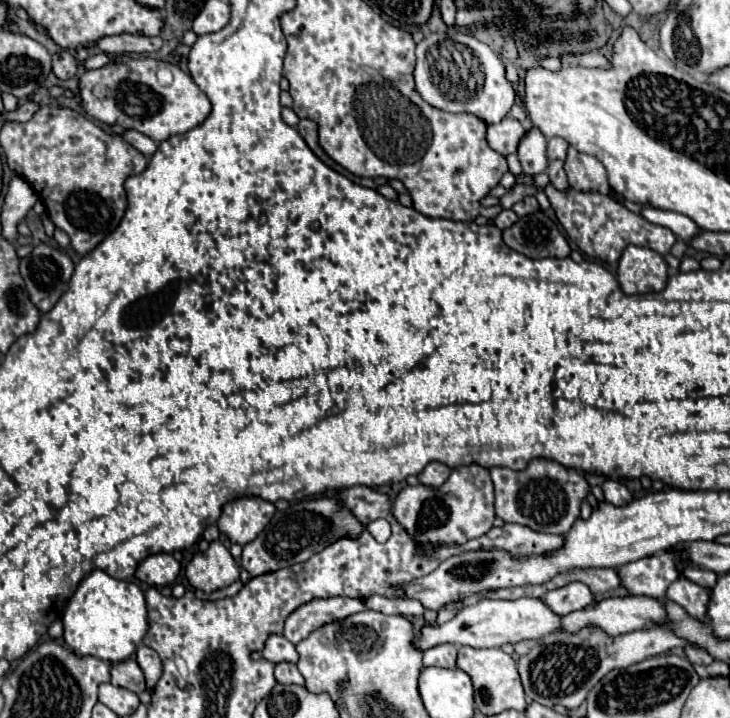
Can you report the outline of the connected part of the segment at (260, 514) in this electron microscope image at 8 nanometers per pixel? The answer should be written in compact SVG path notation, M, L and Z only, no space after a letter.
M238 498L224 504L216 526L230 542L244 546L266 528L274 512L274 504L264 502L262 498Z

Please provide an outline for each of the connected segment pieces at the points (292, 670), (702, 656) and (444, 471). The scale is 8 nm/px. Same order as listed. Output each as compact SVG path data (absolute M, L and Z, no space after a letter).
M280 662L280 664L276 664L274 676L276 676L276 680L280 684L304 684L304 678L302 678L298 666L292 664L292 662Z
M688 644L688 646L684 648L684 652L686 652L686 656L688 656L688 660L690 660L692 664L710 664L710 662L712 662L712 656L710 656L708 652L704 652L704 650L700 650L700 648L694 648L692 644Z
M430 462L424 470L422 470L422 474L418 474L418 480L420 480L420 484L424 484L424 486L434 486L434 488L438 488L438 486L442 486L446 480L448 480L448 476L450 476L450 468L448 466L444 466L444 464L440 464L440 462Z

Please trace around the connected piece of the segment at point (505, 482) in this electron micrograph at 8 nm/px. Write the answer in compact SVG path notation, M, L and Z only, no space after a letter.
M544 458L532 460L522 472L492 468L490 476L496 488L496 516L500 516L504 522L522 524L546 534L568 534L580 516L582 500L590 492L586 478L578 470L564 468L562 464Z

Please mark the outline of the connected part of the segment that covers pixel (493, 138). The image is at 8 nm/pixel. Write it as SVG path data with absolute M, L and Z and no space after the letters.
M506 116L502 122L488 126L488 144L492 150L500 152L502 156L516 154L518 144L526 136L526 128L512 116Z

